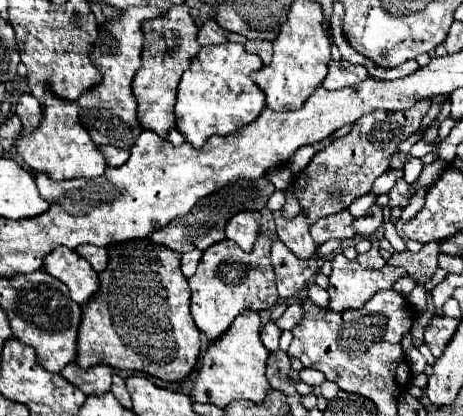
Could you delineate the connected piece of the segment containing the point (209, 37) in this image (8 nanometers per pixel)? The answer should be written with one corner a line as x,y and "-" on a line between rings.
213,18
207,20
201,28
199,28
199,36
197,36
201,46
209,46
209,44
225,44
225,42
239,42
245,44
245,38
237,38
237,34
221,28

